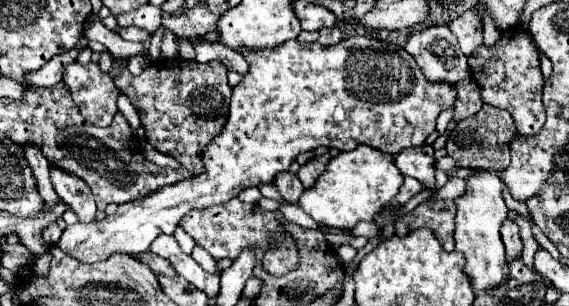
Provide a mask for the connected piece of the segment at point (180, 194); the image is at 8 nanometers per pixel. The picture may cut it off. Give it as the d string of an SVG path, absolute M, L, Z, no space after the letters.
M353 35L329 47L321 43L301 43L293 39L283 43L281 47L261 51L241 49L239 53L249 63L249 71L241 79L241 83L233 87L227 123L221 135L207 147L203 155L205 173L187 179L185 183L163 187L163 191L159 191L157 195L119 205L117 211L105 217L103 221L75 223L67 227L61 239L57 241L57 247L63 253L75 257L81 263L101 263L115 253L143 253L149 249L157 235L173 235L181 221L181 215L189 213L191 209L227 203L247 187L271 183L277 173L289 169L289 165L299 153L313 151L321 145L333 147L337 151L353 151L357 145L365 143L391 155L397 155L401 149L407 147L419 147L435 131L435 121L439 113L443 109L451 109L457 99L455 85L447 81L427 81L421 67L403 47L391 45L377 37Z

